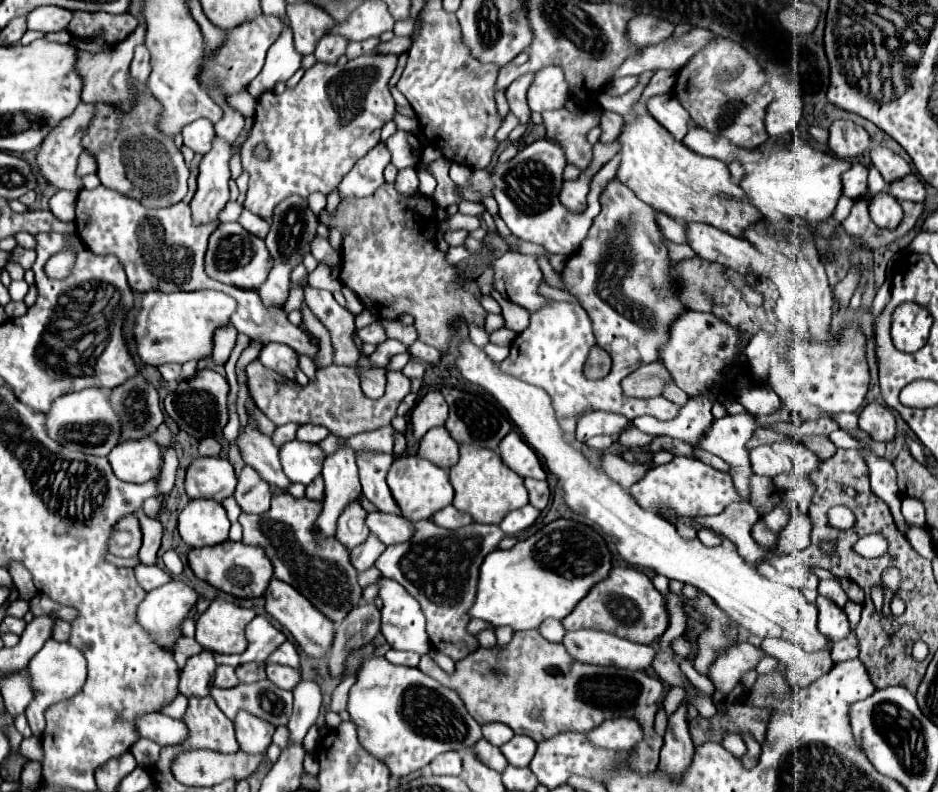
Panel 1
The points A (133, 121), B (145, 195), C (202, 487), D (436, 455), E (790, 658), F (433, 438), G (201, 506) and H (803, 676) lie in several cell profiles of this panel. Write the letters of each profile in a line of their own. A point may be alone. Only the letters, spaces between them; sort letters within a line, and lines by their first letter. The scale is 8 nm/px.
A B
C
D F
E H
G

